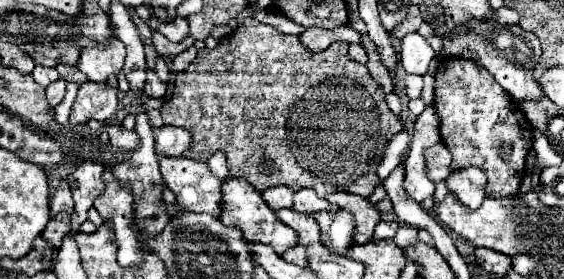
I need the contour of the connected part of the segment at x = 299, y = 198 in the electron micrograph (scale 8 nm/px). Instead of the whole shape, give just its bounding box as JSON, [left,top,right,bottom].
[292,190,336,214]

